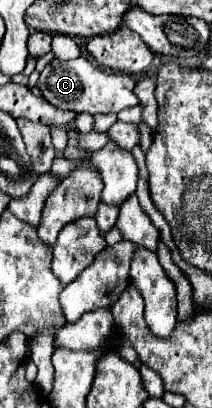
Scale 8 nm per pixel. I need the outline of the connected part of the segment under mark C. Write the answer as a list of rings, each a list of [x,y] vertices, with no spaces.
[[[79,56],[75,60],[51,60],[45,70],[39,76],[37,88],[41,90],[43,98],[61,110],[71,112],[89,112],[89,114],[107,114],[107,112],[121,112],[125,108],[131,108],[139,104],[139,98],[135,96],[135,80],[127,74],[115,74],[105,72],[99,68],[93,68],[93,64]]]

